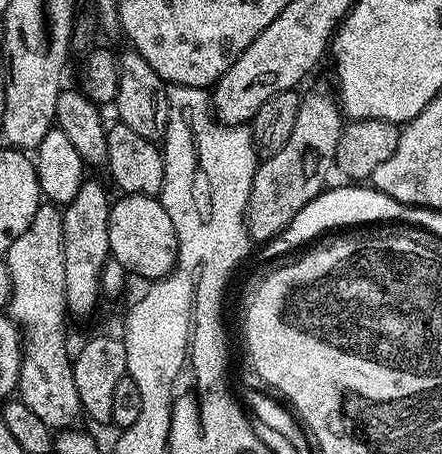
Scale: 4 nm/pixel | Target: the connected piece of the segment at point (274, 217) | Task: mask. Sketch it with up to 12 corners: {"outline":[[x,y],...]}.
{"outline":[[303,93],[289,143],[256,168],[252,242],[328,188],[345,114]]}

